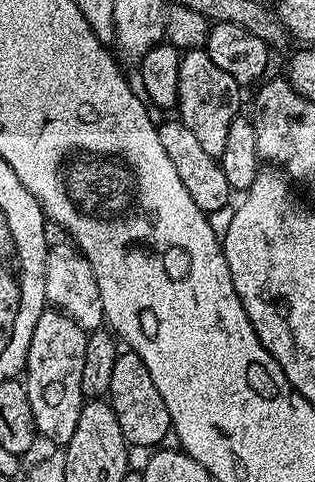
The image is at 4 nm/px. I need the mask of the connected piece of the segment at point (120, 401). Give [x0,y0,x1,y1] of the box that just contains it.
[107,350,171,448]

